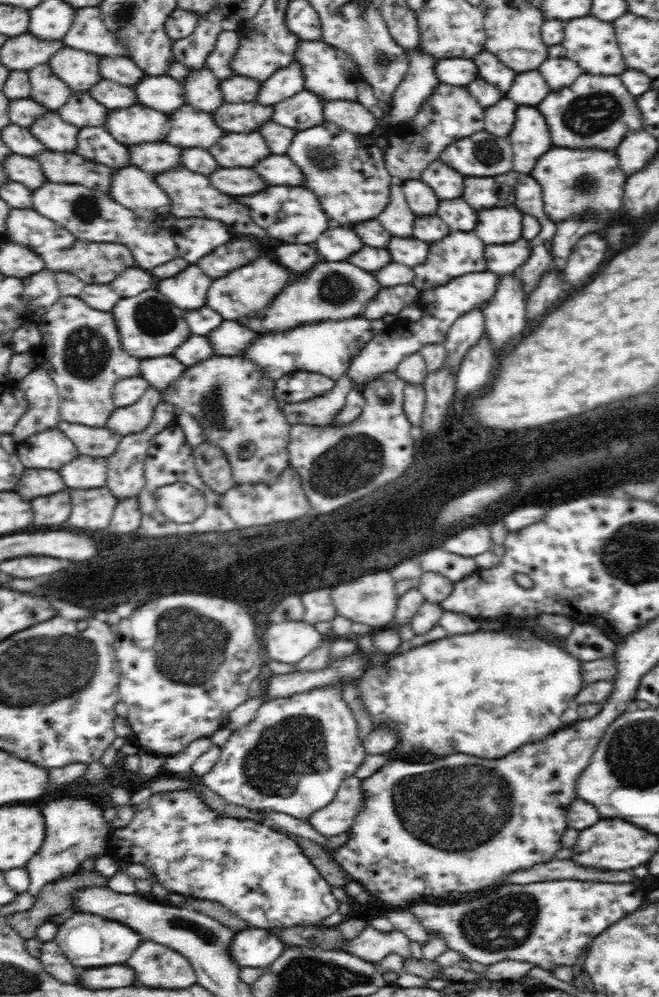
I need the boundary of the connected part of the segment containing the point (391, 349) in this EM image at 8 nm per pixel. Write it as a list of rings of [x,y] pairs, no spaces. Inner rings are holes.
[[[486,269],[477,273],[463,274],[453,278],[444,286],[422,291],[417,302],[423,312],[420,320],[399,322],[392,327],[386,327],[382,333],[368,341],[360,354],[353,358],[346,372],[352,381],[352,388],[361,392],[364,383],[380,375],[396,371],[404,357],[418,352],[424,345],[443,343],[457,318],[474,309],[484,310],[492,300],[492,296],[496,294],[499,278],[500,275]]]

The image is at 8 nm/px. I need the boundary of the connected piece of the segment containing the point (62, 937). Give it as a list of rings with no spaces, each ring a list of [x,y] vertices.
[[[80,911],[71,915],[59,926],[54,942],[74,966],[98,968],[98,966],[122,964],[132,956],[136,946],[142,942],[140,934],[136,934],[128,926],[118,926],[118,922],[114,920]]]

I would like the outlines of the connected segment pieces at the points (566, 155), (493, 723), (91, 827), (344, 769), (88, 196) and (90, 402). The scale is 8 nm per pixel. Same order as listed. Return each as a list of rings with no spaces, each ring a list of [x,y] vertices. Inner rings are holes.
[[[556,146],[542,154],[532,174],[543,192],[544,211],[558,224],[572,217],[583,217],[592,213],[603,222],[610,222],[618,208],[623,204],[624,186],[627,175],[620,168],[618,156],[614,150],[599,148],[568,148]]]
[[[478,630],[473,633],[452,635],[442,640],[425,643],[419,647],[408,650],[405,654],[393,654],[387,657],[386,666],[379,668],[366,669],[359,679],[350,681],[360,691],[360,701],[362,706],[368,711],[374,728],[394,728],[396,736],[400,742],[392,752],[392,756],[396,757],[409,756],[417,750],[425,750],[436,756],[448,756],[462,752],[462,754],[472,754],[478,758],[502,758],[506,754],[510,754],[516,748],[528,744],[528,742],[540,742],[548,735],[555,733],[557,730],[564,728],[561,717],[566,710],[569,710],[574,704],[575,696],[586,685],[582,680],[582,662],[571,656],[565,649],[561,649],[556,644],[549,644],[536,635],[532,635],[526,631],[510,634],[508,631],[494,633],[492,631]]]
[[[72,795],[66,798],[58,798],[48,802],[42,808],[44,822],[46,822],[46,834],[40,852],[32,857],[25,869],[30,877],[28,892],[37,897],[43,886],[56,880],[66,879],[81,871],[82,862],[86,858],[97,859],[106,855],[108,840],[112,826],[104,821],[104,809],[90,795]]]
[[[344,682],[298,692],[288,697],[265,699],[252,722],[232,731],[221,746],[218,762],[204,774],[202,782],[224,800],[254,812],[280,812],[307,819],[313,812],[330,804],[342,782],[355,776],[364,762],[366,751],[358,737],[358,723],[342,698]]]
[[[46,181],[44,186],[32,191],[31,200],[32,209],[60,224],[77,239],[86,242],[113,242],[128,246],[134,254],[136,264],[144,270],[152,270],[178,256],[174,238],[168,230],[158,228],[157,224],[140,218],[133,210],[122,206],[108,195],[102,194],[100,189],[63,183],[52,184]]]
[[[61,297],[37,319],[37,325],[42,340],[33,359],[56,383],[62,420],[92,428],[104,427],[116,410],[112,400],[115,382],[141,376],[141,359],[122,348],[114,316],[110,312],[92,310],[80,298]]]

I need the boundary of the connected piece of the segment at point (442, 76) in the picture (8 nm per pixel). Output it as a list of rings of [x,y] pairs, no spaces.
[[[446,58],[437,60],[435,75],[440,83],[466,87],[479,76],[477,66],[467,58]]]

